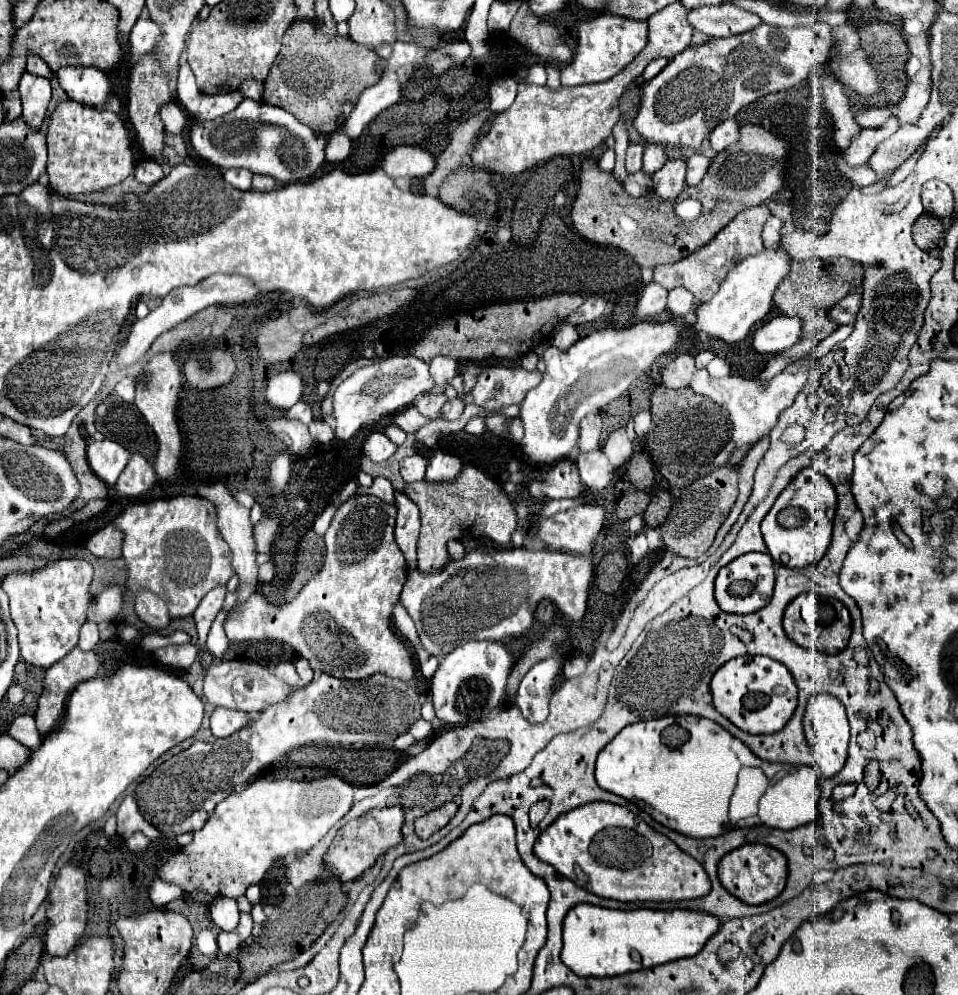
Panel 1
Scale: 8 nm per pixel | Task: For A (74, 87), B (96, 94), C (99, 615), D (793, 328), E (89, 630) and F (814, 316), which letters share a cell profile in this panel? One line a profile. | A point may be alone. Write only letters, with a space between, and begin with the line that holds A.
A B
C
D
E
F

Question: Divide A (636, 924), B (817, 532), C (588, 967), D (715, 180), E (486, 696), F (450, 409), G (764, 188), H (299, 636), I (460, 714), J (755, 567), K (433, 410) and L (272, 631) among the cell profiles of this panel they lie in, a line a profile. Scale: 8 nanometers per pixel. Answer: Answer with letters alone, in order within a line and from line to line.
A C
B
D G
E I
F
H L
J
K

